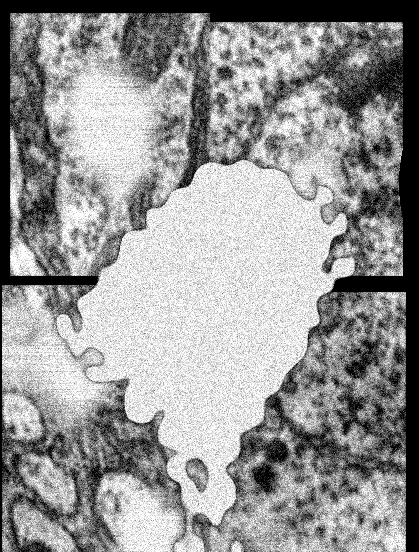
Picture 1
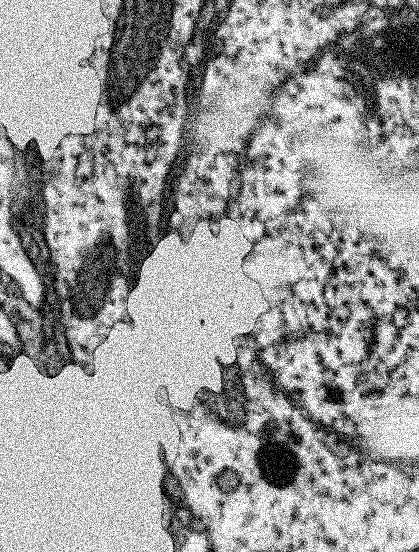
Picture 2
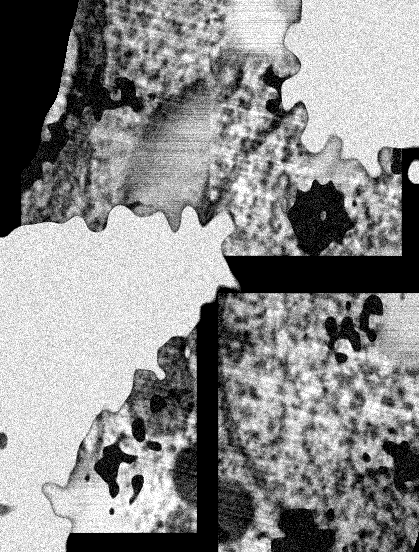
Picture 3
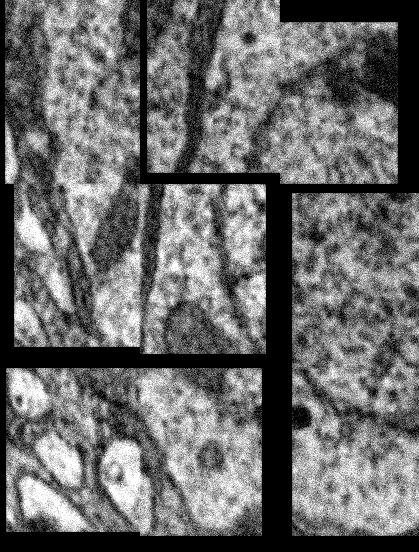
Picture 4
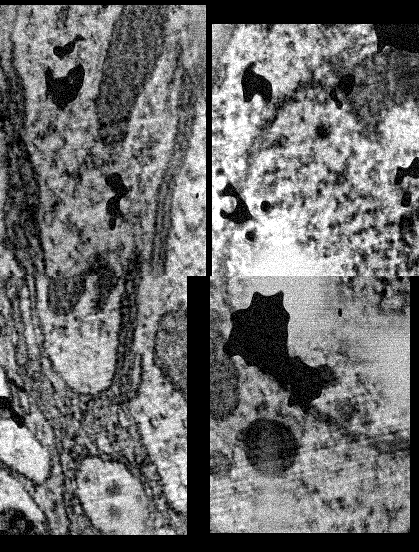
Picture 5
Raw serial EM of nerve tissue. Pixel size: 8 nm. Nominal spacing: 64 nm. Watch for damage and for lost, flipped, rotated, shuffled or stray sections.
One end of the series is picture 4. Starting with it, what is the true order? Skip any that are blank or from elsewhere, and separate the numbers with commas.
4, 1, 2, 5, 3

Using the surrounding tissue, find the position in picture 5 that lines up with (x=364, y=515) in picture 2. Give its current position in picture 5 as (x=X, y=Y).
(x=354, y=495)

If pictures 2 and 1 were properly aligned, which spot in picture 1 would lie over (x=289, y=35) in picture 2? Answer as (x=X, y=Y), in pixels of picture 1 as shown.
(x=273, y=57)

